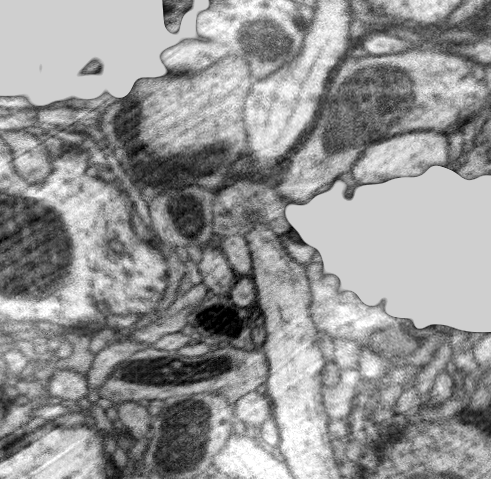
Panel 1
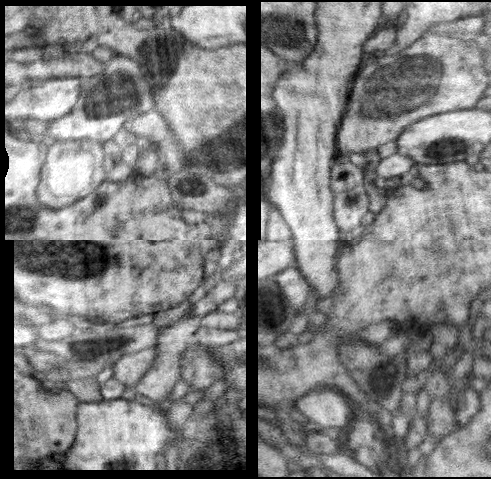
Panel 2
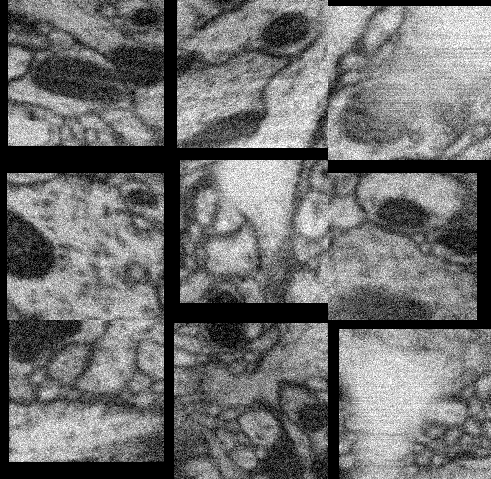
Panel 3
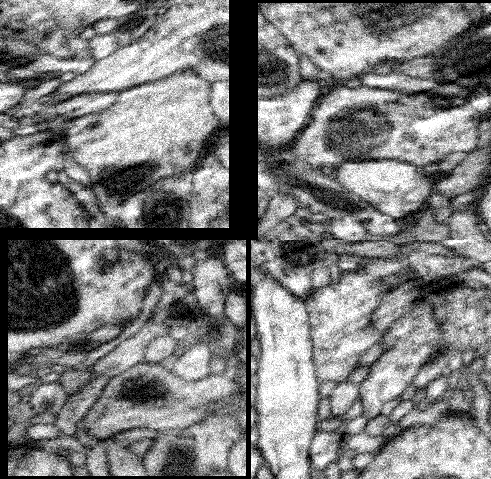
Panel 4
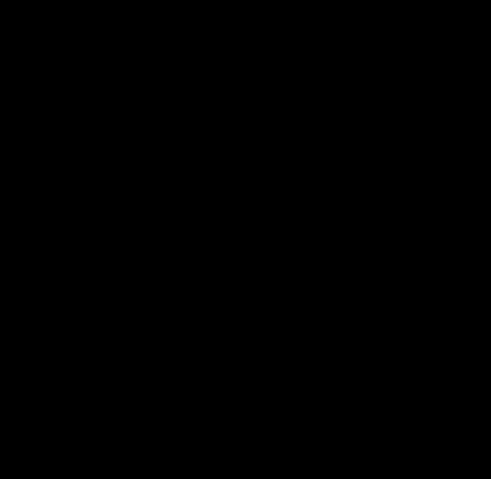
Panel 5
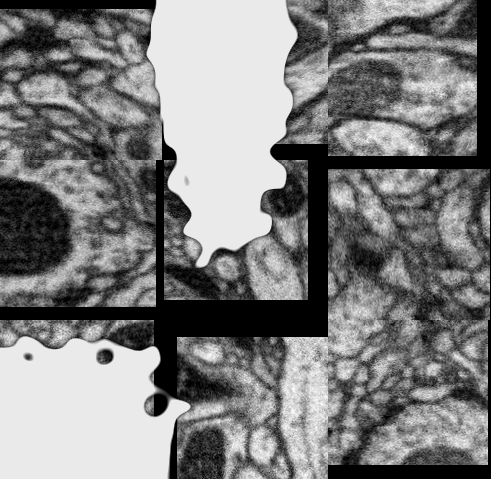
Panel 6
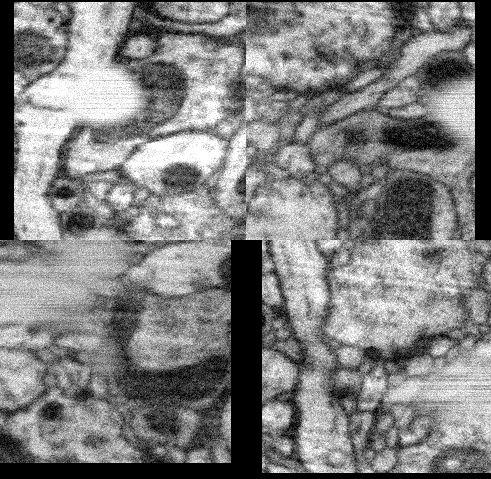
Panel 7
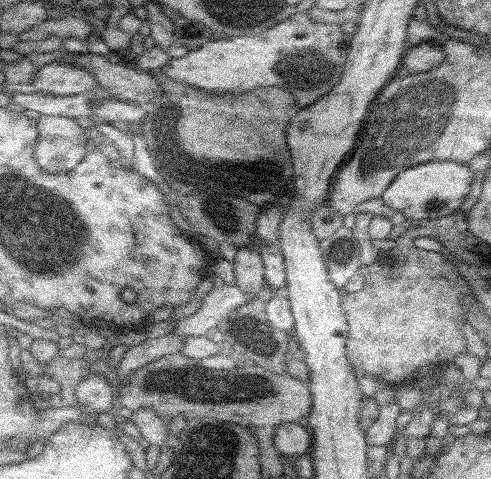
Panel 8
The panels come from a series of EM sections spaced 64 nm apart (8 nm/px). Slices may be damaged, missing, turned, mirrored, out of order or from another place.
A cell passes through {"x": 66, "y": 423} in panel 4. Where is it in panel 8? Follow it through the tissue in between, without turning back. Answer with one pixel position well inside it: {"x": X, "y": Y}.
{"x": 139, "y": 357}

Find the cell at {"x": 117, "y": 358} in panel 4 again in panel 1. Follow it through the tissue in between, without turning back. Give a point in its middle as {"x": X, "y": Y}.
{"x": 176, "y": 318}

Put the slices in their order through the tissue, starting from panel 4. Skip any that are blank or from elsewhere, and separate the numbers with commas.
4, 6, 1, 8, 7, 2, 3

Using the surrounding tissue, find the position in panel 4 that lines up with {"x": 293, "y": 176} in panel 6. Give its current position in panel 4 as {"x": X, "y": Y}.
{"x": 313, "y": 238}

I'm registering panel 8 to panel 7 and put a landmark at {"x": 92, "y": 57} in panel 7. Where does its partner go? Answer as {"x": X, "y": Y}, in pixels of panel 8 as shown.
{"x": 371, "y": 71}

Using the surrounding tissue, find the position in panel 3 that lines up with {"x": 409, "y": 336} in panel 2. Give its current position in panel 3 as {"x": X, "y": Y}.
{"x": 345, "y": 403}

